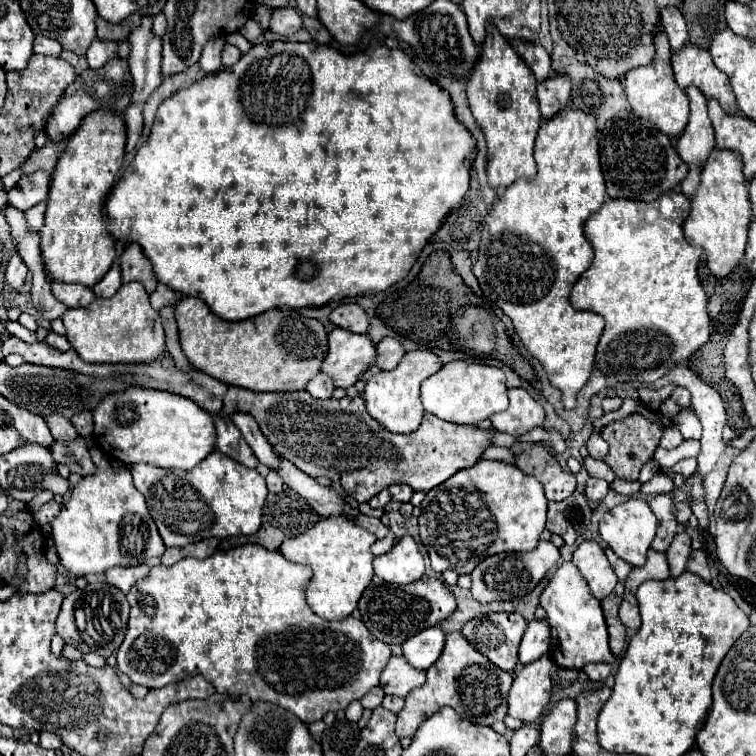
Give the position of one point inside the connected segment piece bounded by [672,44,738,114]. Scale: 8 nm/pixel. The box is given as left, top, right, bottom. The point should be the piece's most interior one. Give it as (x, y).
(692, 67)

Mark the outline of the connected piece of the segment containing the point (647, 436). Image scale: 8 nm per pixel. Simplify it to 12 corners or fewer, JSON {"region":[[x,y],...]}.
{"region":[[642,414],[600,430],[616,478],[638,480],[662,438]]}

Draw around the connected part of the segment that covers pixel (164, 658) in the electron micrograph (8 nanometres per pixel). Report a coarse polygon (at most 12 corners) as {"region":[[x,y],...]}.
{"region":[[260,544],[154,566],[118,670],[204,676],[304,724],[390,646]]}

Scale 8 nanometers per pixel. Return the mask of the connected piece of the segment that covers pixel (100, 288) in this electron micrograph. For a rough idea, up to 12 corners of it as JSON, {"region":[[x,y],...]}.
{"region":[[120,264],[92,288],[98,298],[112,298],[122,286]]}

